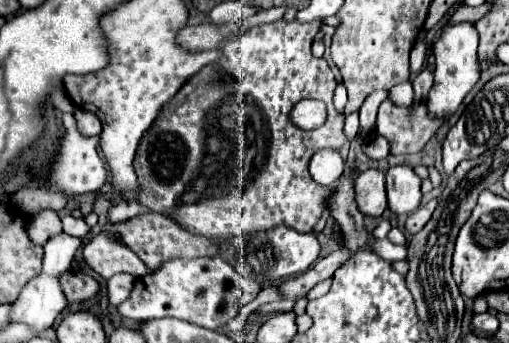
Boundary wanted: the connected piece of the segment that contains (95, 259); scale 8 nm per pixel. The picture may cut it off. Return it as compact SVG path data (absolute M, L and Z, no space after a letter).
M97 234L83 248L83 260L103 278L111 278L119 272L127 272L135 278L151 274L151 270L137 258L137 254L115 234Z

